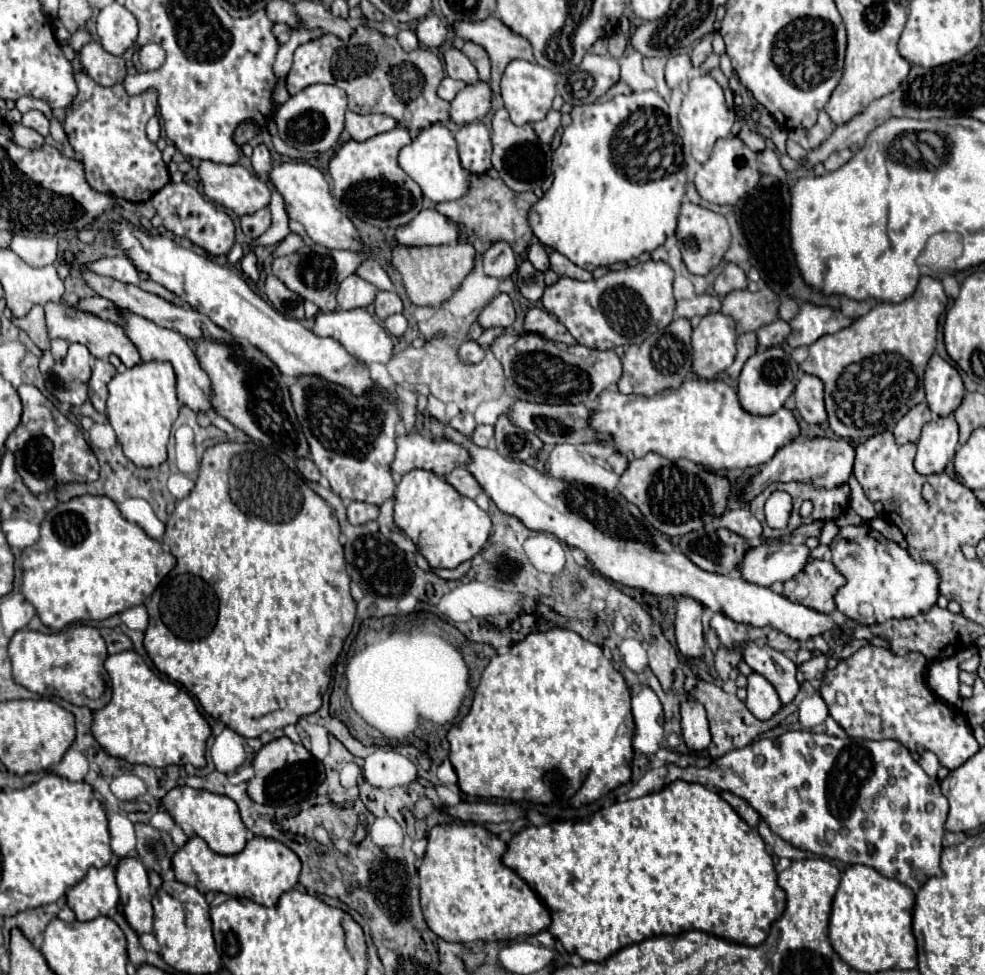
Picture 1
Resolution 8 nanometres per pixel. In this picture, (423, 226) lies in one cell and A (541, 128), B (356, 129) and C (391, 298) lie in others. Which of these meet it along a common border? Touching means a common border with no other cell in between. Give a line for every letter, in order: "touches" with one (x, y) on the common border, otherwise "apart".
A: apart
B: apart
C: apart

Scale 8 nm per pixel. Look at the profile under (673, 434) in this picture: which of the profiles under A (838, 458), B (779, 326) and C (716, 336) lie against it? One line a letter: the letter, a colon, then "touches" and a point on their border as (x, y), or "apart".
A: touches (777, 450)
B: apart
C: touches (704, 378)

